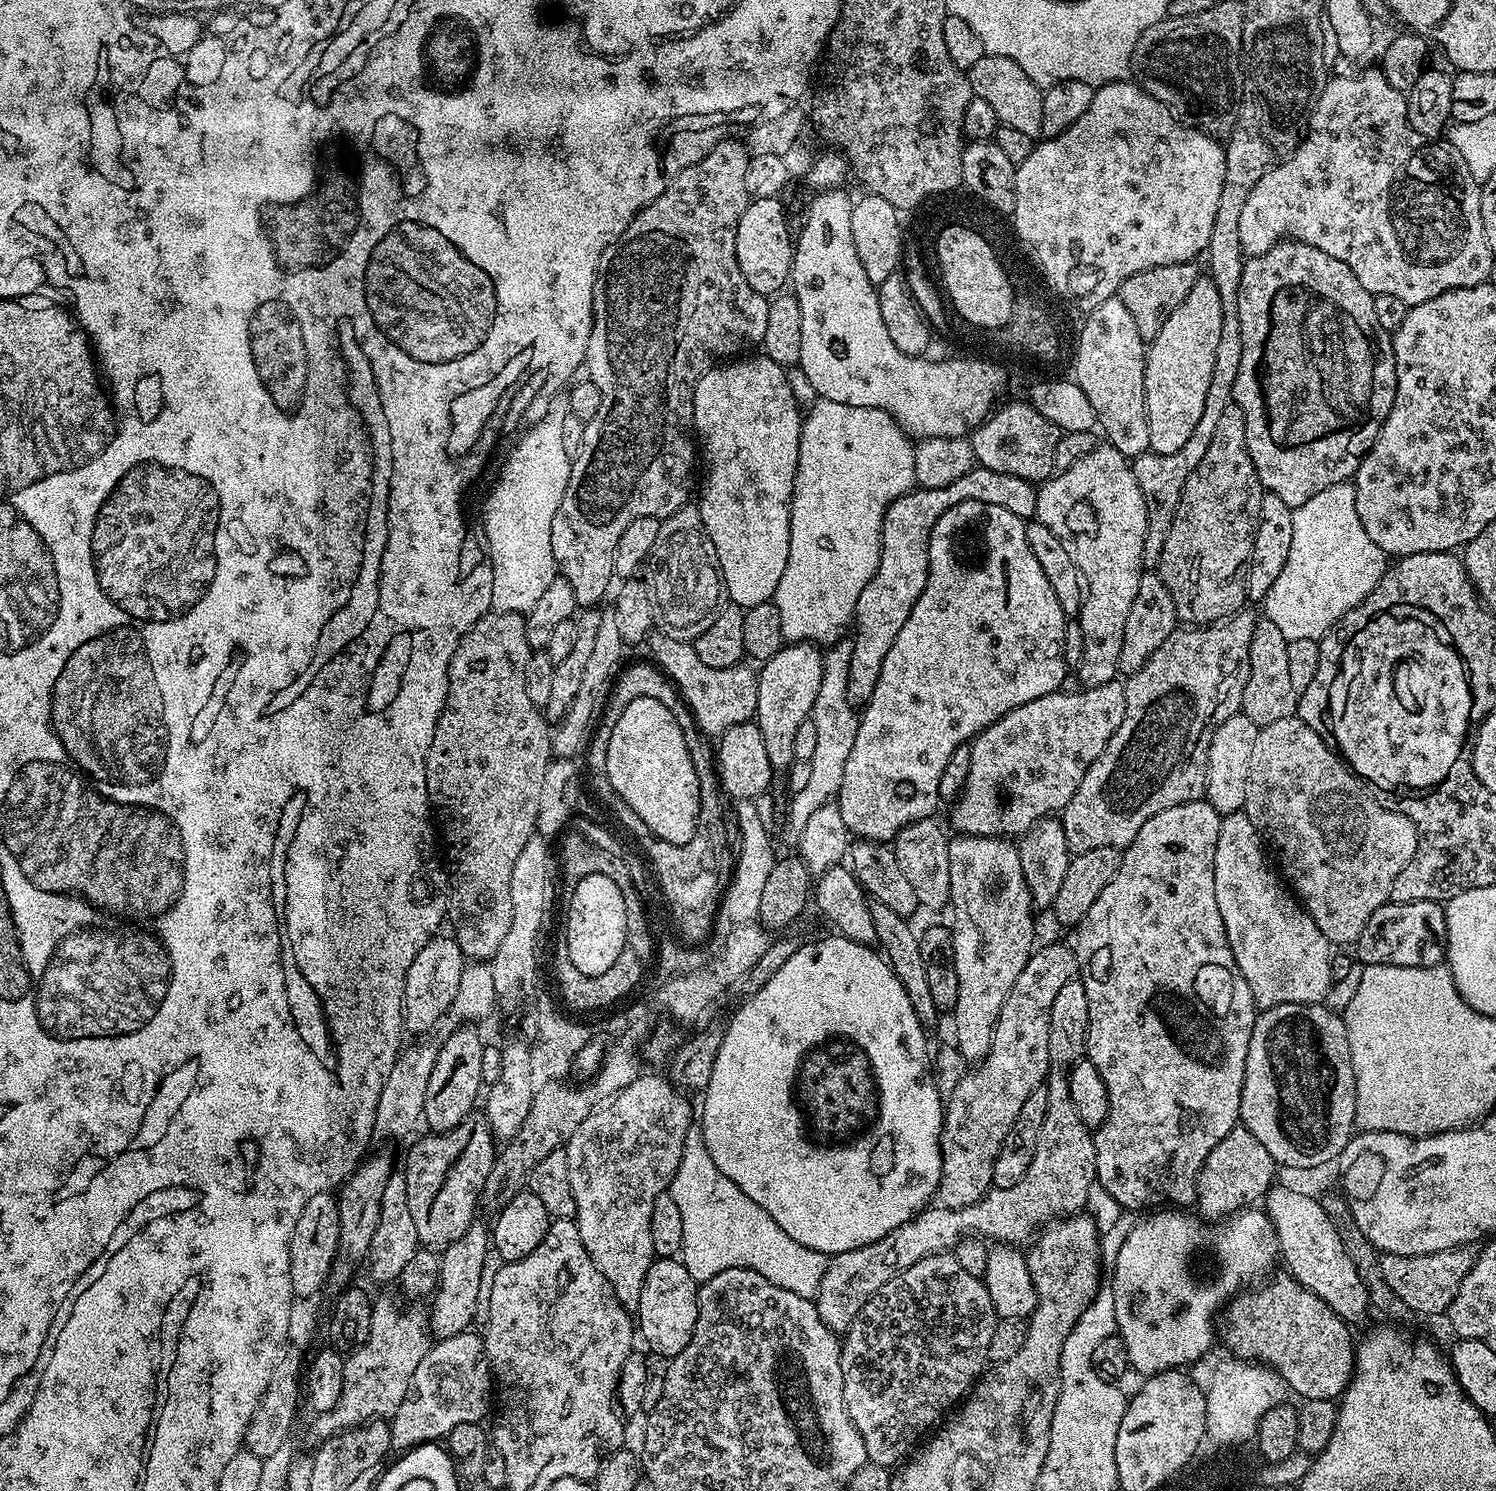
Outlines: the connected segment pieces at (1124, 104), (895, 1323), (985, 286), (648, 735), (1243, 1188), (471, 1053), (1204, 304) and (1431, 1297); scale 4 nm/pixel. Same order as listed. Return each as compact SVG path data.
M1128 78L1115 80L1109 84L1099 85L1093 91L1092 101L1086 114L1082 114L1082 118L1078 118L1074 126L1070 126L1065 132L1058 133L1057 136L1041 139L1033 147L1030 158L1016 165L1016 201L1010 217L1010 224L1016 227L1015 239L1021 244L1036 248L1041 264L1044 264L1044 270L1056 288L1060 288L1061 292L1068 295L1073 295L1084 305L1089 304L1092 309L1117 295L1126 278L1142 270L1150 270L1154 266L1170 266L1187 260L1195 261L1196 255L1199 252L1201 255L1207 249L1210 233L1214 230L1214 213L1218 211L1218 198L1222 198L1225 149L1219 139L1199 130L1193 130L1191 127L1183 128L1175 118L1177 119L1173 109L1158 102L1139 84Z
M952 1254L927 1256L922 1258L922 1262L914 1262L914 1266L910 1266L905 1272L900 1272L894 1278L890 1278L890 1282L886 1282L886 1286L879 1288L870 1298L870 1302L866 1302L866 1306L862 1306L862 1310L856 1315L854 1322L848 1327L848 1331L843 1333L840 1345L840 1361L842 1362L842 1382L844 1383L846 1410L854 1422L858 1434L862 1434L862 1442L866 1446L866 1454L871 1463L886 1469L891 1469L892 1464L897 1463L896 1465L899 1465L917 1447L916 1439L920 1435L923 1437L945 1415L943 1412L952 1403L955 1405L969 1395L970 1389L989 1367L990 1337L994 1335L994 1326L997 1319L996 1311L990 1302L990 1294L986 1290L983 1279L974 1274L966 1274L966 1270L962 1270L962 1266L956 1261L955 1255Z
M966 227L948 228L938 241L937 264L944 264L938 273L943 295L947 303L956 303L956 308L960 308L968 320L976 320L976 324L1000 324L1000 320L1008 316L1008 284L1004 284L1004 276L1000 276L997 260L992 260L989 244L984 244L986 238L980 240L972 228L964 232Z
M634 698L622 714L618 714L618 722L614 722L614 730L610 730L610 746L606 746L606 774L614 790L628 803L629 813L636 816L643 827L650 829L660 840L672 844L685 844L694 838L694 830L699 804L698 774L695 773L690 753L686 750L686 738L682 738L682 726L666 710L664 701L650 698Z
M1237 1125L1207 1155L1197 1180L1197 1209L1207 1219L1220 1220L1255 1205L1267 1195L1276 1178L1276 1163L1244 1125Z
M456 1026L436 1049L434 1070L431 1071L430 1082L427 1083L423 1123L429 1124L432 1132L449 1132L458 1126L467 1116L473 1115L472 1108L482 1096L482 1050L486 1043L472 1026Z
M1211 278L1194 282L1190 294L1166 318L1162 330L1146 348L1144 358L1144 393L1146 422L1150 426L1150 449L1158 454L1174 454L1194 434L1198 418L1206 406L1206 390L1214 374L1214 350L1222 334L1222 298L1220 288Z
M1472 1246L1438 1250L1434 1254L1418 1254L1417 1256L1399 1256L1398 1254L1383 1253L1380 1262L1383 1277L1386 1278L1390 1290L1398 1294L1411 1310L1419 1313L1421 1317L1443 1317L1448 1307L1454 1302L1462 1280L1474 1266L1477 1249Z

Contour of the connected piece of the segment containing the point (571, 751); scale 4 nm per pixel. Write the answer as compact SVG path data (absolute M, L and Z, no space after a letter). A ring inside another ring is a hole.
M605 609L600 615L598 626L598 637L595 643L593 654L590 654L589 663L585 669L585 675L582 678L582 685L578 689L577 697L571 703L571 708L552 732L552 753L560 760L570 760L577 757L576 754L581 753L585 749L592 738L592 733L595 731L596 719L598 714L603 713L605 705L608 704L608 698L612 693L613 683L619 676L624 661L622 662L622 652L626 650L624 639L621 637L621 630L618 628L617 616L613 609Z

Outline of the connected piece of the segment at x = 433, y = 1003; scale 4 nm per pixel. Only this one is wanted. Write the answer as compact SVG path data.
M438 934L422 946L404 979L404 1023L409 1033L426 1032L432 1029L442 1016L444 1018L449 1013L465 965L466 957L455 937Z

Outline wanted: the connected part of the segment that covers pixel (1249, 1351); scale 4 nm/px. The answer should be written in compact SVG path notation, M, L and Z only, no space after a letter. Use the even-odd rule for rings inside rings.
M1291 1274L1283 1275L1273 1275L1267 1281L1269 1284L1265 1288L1258 1289L1257 1292L1250 1293L1251 1291L1249 1291L1247 1294L1235 1297L1231 1301L1230 1307L1223 1313L1223 1316L1225 1315L1224 1325L1221 1328L1219 1325L1219 1339L1220 1336L1224 1339L1224 1344L1229 1348L1228 1352L1233 1357L1259 1362L1272 1368L1293 1393L1296 1391L1300 1395L1301 1401L1335 1401L1344 1395L1349 1382L1352 1381L1352 1374L1356 1371L1357 1345L1354 1340L1352 1344L1353 1329L1347 1320L1334 1314L1334 1310L1330 1310L1330 1306L1326 1306L1326 1302L1322 1302L1322 1298L1318 1298L1318 1294L1306 1290Z

